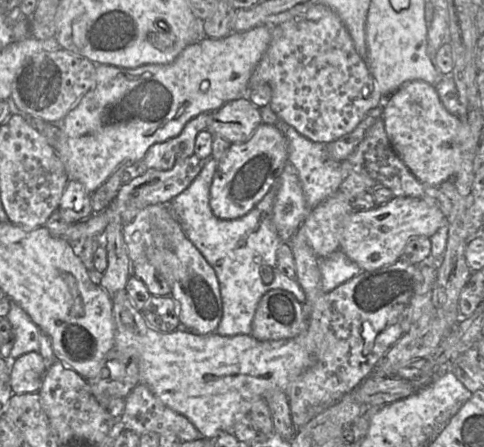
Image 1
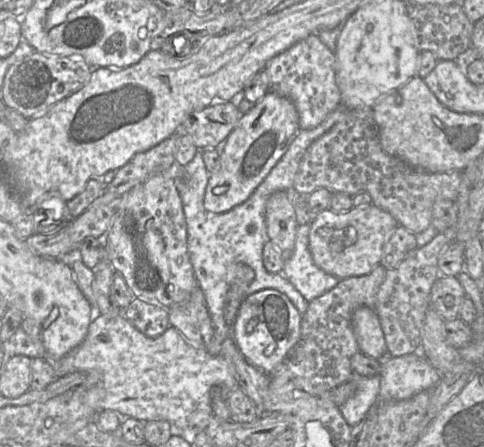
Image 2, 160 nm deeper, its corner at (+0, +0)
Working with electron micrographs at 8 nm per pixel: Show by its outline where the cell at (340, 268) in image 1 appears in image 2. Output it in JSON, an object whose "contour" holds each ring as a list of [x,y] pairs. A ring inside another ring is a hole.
{"contour":[[[298,225],[292,255],[284,260],[285,276],[309,303],[336,286],[340,279],[315,265],[309,250],[310,225]]]}

